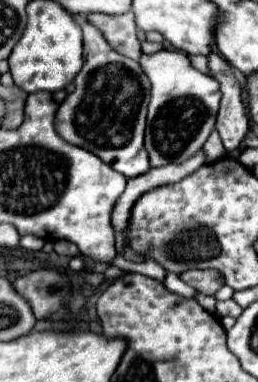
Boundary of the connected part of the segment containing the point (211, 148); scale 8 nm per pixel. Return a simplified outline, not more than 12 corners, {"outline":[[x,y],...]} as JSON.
{"outline":[[215,130],[211,132],[203,152],[207,162],[225,158],[221,138]]}

